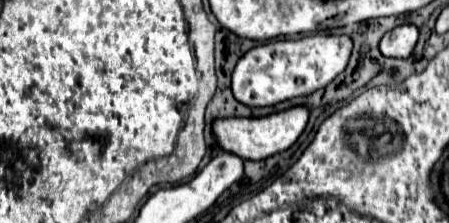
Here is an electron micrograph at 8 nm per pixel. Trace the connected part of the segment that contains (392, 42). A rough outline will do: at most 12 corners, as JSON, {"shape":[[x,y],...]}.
{"shape":[[397,26],[381,38],[389,58],[411,56],[419,28]]}

